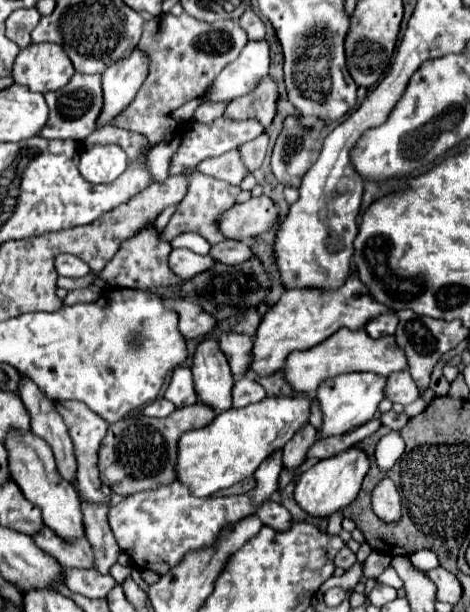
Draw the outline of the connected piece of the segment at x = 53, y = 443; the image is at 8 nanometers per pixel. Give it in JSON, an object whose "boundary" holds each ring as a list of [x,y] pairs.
{"boundary":[[[23,377],[23,391],[19,391],[19,397],[23,399],[23,405],[31,417],[31,433],[49,443],[55,455],[59,475],[69,483],[75,483],[77,463],[73,443],[67,435],[67,427],[61,415],[55,409],[55,403],[43,399],[43,395],[39,395],[39,389],[35,389],[35,383],[31,383],[27,377]]]}

